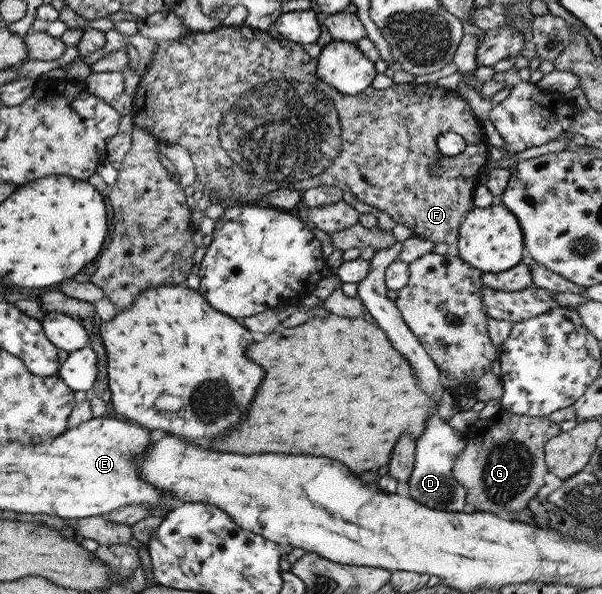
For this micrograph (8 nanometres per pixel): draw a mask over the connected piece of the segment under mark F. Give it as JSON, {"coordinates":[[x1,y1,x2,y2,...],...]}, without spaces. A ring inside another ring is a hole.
{"coordinates":[[243,24,229,27,218,25,217,28,208,32,188,32,174,40,160,41,157,44,157,50,152,52,150,64,146,66,144,74,140,77,134,98,130,106,132,126,142,132,148,132,160,144,176,144,185,148,195,166,196,180,204,185,205,193,216,192,220,200,230,198,230,200,235,200,235,203,260,205,262,196,278,189,302,192,320,185,338,187,343,192,350,192,357,201,376,209,376,213,385,212,395,221,395,224,407,226,412,236,430,241,434,245,448,244,451,249,458,236,459,224,463,221,465,214,473,208,472,196,480,183,480,175,485,172,489,157,490,145,482,130,482,121,470,112,464,100,460,100,453,90,442,88,434,83,409,83,392,84,385,90,368,87,362,93,344,95,316,77,316,60,306,53,304,46,286,39,277,41,270,31,261,31],[445,132,453,132,464,139,466,147,462,152,454,156,444,156,438,151,436,138],[434,165,438,165,443,172,431,174,431,168]]}

